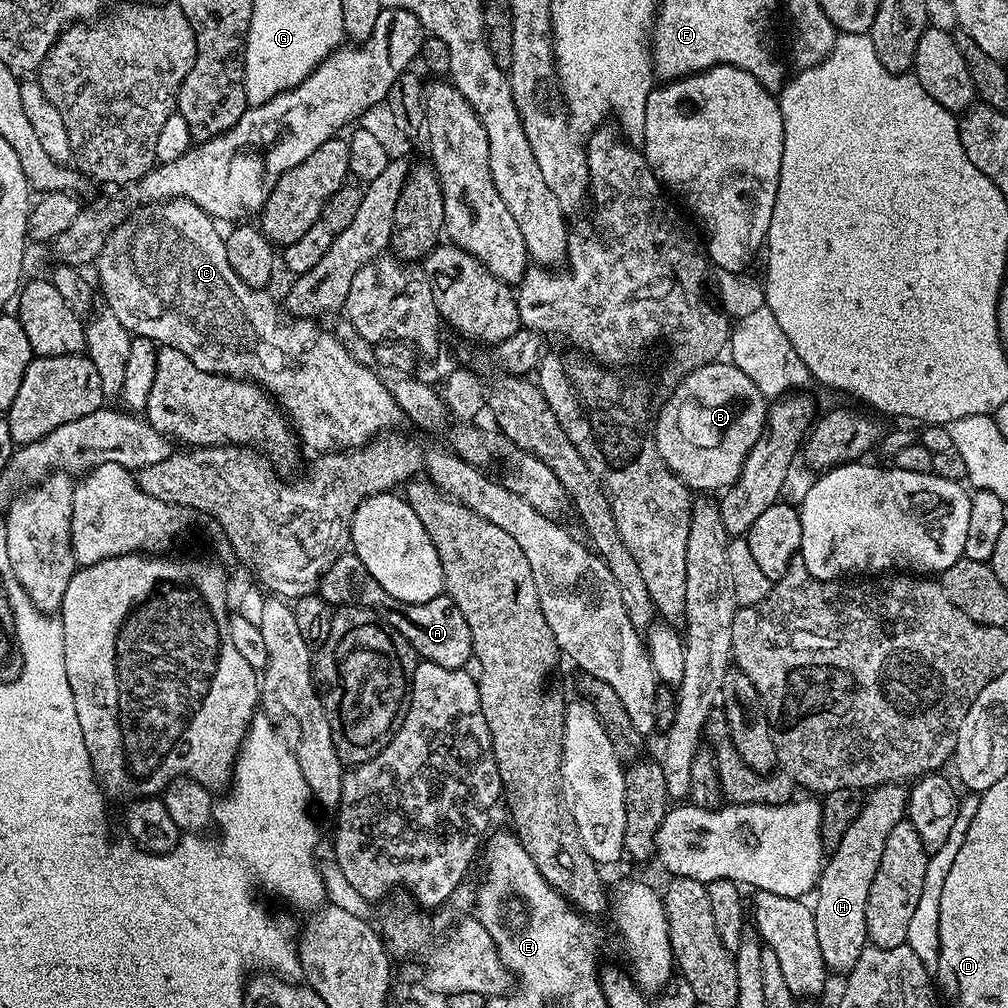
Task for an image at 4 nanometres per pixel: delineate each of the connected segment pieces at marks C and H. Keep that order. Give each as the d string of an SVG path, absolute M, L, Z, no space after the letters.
M166 200L163 202L153 203L145 212L140 212L137 216L132 216L128 221L117 223L112 229L112 235L108 237L108 241L102 246L100 256L94 261L94 269L100 275L100 288L104 291L104 300L107 311L114 314L114 318L118 318L118 322L122 322L122 326L126 326L126 330L132 333L133 337L145 336L147 340L155 342L157 345L173 348L174 350L182 350L182 354L186 354L186 358L190 358L190 362L194 362L194 366L198 366L198 370L206 370L210 374L218 374L220 376L232 376L235 380L250 380L254 384L259 384L273 400L277 401L285 416L288 417L291 427L294 429L295 435L299 437L301 443L308 448L313 448L313 453L323 454L329 450L351 450L357 446L363 446L369 440L387 433L395 426L399 420L402 420L400 407L394 402L394 398L390 394L390 390L386 390L383 379L379 375L376 376L367 367L367 363L361 362L355 356L351 356L346 348L342 346L342 342L336 336L335 331L319 328L310 318L287 318L283 320L280 317L282 308L279 303L276 304L267 295L267 291L259 288L251 288L246 286L246 282L242 282L242 278L238 278L238 274L234 274L234 269L230 267L230 258L226 258L226 246L224 245L224 236L219 232L217 221L209 216L198 206L194 206L194 202L189 200Z
M903 783L881 784L867 793L862 810L858 818L842 834L842 842L831 849L826 863L820 871L819 879L814 889L816 904L812 908L814 914L814 926L818 929L818 946L822 949L822 958L826 962L829 973L846 974L858 962L858 954L868 944L866 934L866 898L870 898L870 882L874 882L874 874L878 874L878 862L882 862L882 849L886 847L886 838L890 838L890 830L898 826L900 820L905 819L908 811L908 792Z

